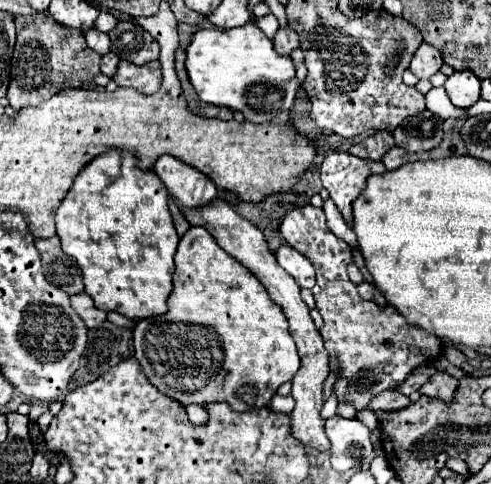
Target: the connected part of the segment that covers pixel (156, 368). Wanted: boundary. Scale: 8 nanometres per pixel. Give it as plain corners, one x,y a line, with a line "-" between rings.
191,227
181,237
175,253
175,265
177,271
173,275
173,291
167,299
167,315
141,319
133,329
135,359
139,361
143,375
159,393
179,401
183,407
191,403
211,405
215,401
225,401
231,409
241,413
267,407
279,385
291,381
299,369
297,347
287,331
287,319
281,307
269,299
267,289
257,281
257,277
227,255
203,227

